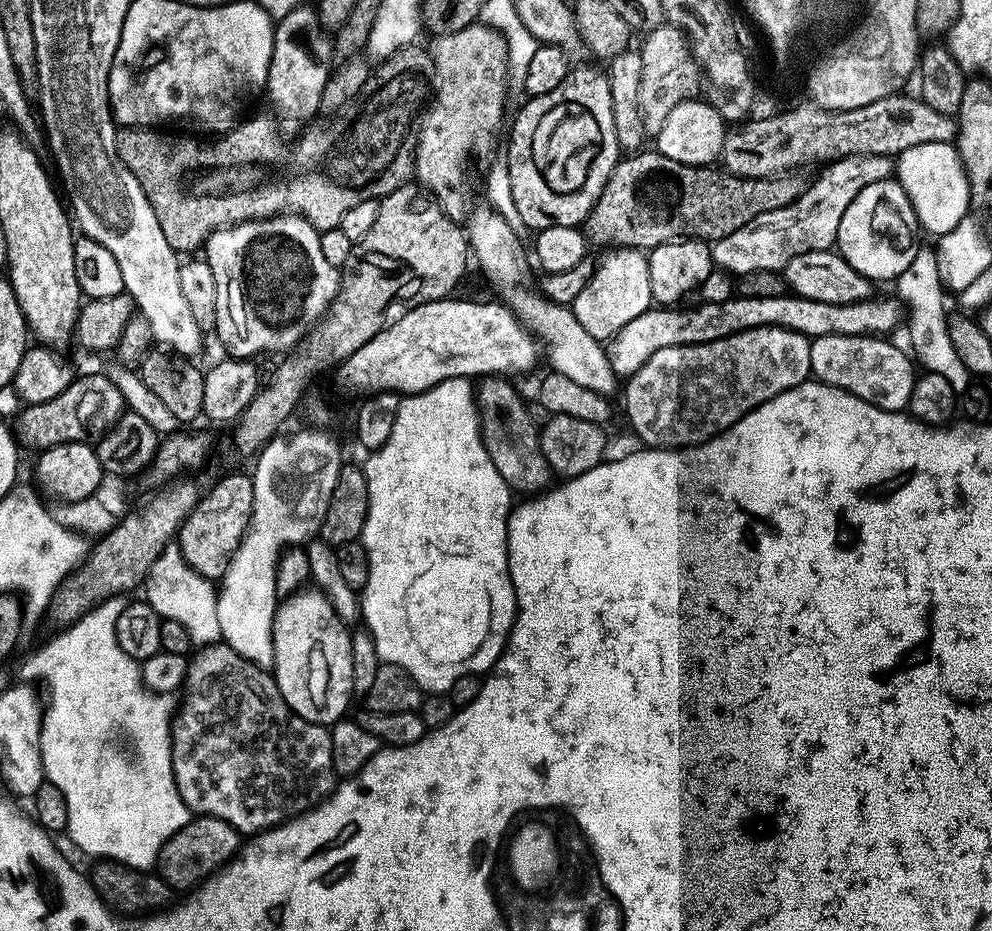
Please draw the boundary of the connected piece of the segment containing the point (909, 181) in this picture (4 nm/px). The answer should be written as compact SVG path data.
M926 142L901 152L898 156L898 179L914 206L921 229L925 233L933 232L933 237L939 238L954 230L970 212L968 199L973 189L964 172L960 153L951 143Z

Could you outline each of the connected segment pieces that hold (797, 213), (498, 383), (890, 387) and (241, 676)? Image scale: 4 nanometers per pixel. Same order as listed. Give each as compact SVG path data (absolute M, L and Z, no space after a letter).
M849 155L833 163L824 176L814 180L792 204L778 211L760 214L750 226L752 238L741 237L738 246L738 274L783 271L791 258L808 252L829 251L836 243L842 215L866 186L889 179L896 170L895 159L886 155Z
M497 375L485 376L479 381L480 388L478 384L474 395L480 417L480 434L484 449L490 454L498 474L502 474L513 493L540 494L553 483L551 480L554 480L554 473L540 449L538 424L532 421L523 398L516 393L516 388L510 381L511 379Z
M817 336L810 346L811 375L822 384L862 398L875 408L887 412L904 412L916 385L917 373L912 372L914 360L907 351L895 348L891 339L867 336Z
M223 642L213 644L205 650L197 651L191 657L188 666L186 681L186 692L188 688L188 694L184 698L184 709L181 712L179 709L172 730L172 769L174 770L176 785L180 790L180 796L184 799L184 804L193 813L222 818L241 834L247 834L247 832L252 832L248 834L259 834L269 828L283 824L297 814L312 811L317 804L324 803L332 795L338 783L338 777L332 765L331 731L325 725L315 724L298 715L282 698L275 677L270 674L266 676L263 672L265 672L263 669L257 668L248 660L243 660L229 644Z

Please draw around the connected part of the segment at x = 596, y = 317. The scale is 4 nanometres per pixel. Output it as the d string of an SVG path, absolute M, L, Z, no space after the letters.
M613 247L594 268L582 290L571 302L571 310L582 322L582 330L601 342L611 341L612 337L626 326L626 322L634 322L642 313L653 307L650 290L650 270L648 257L643 251L634 248Z

